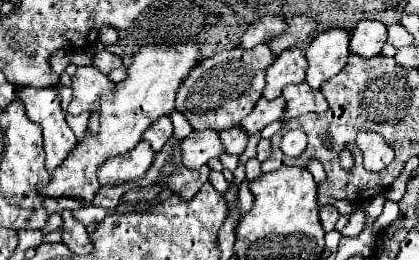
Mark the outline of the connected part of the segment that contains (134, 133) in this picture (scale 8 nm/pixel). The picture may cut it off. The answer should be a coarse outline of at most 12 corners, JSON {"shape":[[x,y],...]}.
{"shape":[[196,42],[150,44],[100,106],[44,196],[92,200],[100,162],[132,150],[200,60]]}

